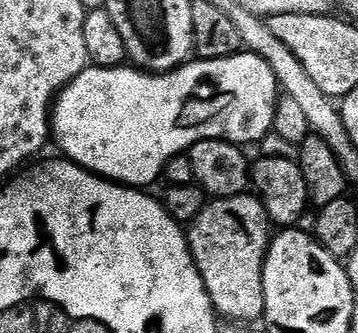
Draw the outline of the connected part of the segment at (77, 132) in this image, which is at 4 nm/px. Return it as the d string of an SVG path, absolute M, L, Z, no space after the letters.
M241 52L231 54L229 58L201 58L199 60L189 60L175 70L167 73L149 73L139 68L129 68L127 65L114 67L102 67L95 64L89 65L72 82L69 82L63 90L60 91L53 107L50 119L50 134L60 145L60 150L65 159L76 163L77 166L84 167L94 174L99 174L101 178L108 179L109 182L123 184L129 188L148 188L148 185L156 177L165 173L165 166L172 158L183 155L192 149L194 144L205 142L206 140L220 139L221 142L235 142L245 144L244 142L260 142L273 129L273 114L269 111L270 89L267 88L267 71L270 66L263 67L262 60L256 54Z

